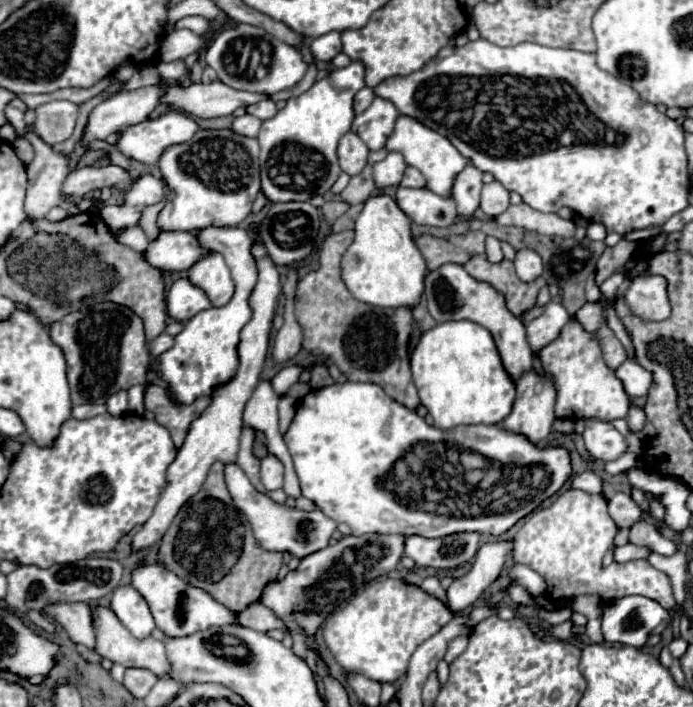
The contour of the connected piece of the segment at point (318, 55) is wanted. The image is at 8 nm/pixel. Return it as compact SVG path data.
M337 31L325 33L311 41L311 51L317 61L329 63L337 53L341 53L341 35Z

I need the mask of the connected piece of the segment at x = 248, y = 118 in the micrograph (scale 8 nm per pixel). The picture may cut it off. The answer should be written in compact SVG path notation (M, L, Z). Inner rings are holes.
M243 115L243 117L235 117L231 129L237 131L237 135L257 137L259 135L259 127L261 127L261 119L257 119L253 115Z

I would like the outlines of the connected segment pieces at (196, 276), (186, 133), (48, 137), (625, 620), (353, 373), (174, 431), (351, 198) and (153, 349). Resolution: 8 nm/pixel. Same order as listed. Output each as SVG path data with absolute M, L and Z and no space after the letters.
M209 253L197 261L189 271L187 279L205 291L213 307L223 307L233 297L235 285L225 259L219 253Z
M173 105L169 106L171 109L167 111L167 113L163 113L161 117L157 117L157 119L145 119L143 123L125 129L123 135L121 135L121 139L117 141L117 149L119 149L123 155L127 155L127 157L131 157L131 159L135 159L135 161L141 161L141 163L151 165L151 163L157 163L157 161L159 161L161 153L163 153L169 145L189 141L189 139L199 131L197 121L195 121L193 117L189 117L187 113L183 113L183 109L173 107Z
M51 101L35 109L33 131L47 143L55 145L71 137L77 123L79 107L71 101Z
M631 595L613 601L611 605L605 605L603 609L603 637L607 643L621 643L621 645L631 645L631 647L643 647L645 641L651 635L663 633L663 629L671 623L671 613L663 609L657 601Z
M353 231L333 233L319 249L319 269L307 273L295 293L295 315L303 329L303 347L311 355L329 357L349 381L379 383L389 397L417 409L417 387L409 369L411 309L383 309L357 301L341 281L339 261L353 241Z
M149 387L145 393L145 409L155 415L155 421L165 427L177 449L181 449L185 435L189 431L189 423L209 407L211 399L197 399L193 405L177 405L169 399L167 391L161 387Z
M367 165L365 171L361 171L361 175L351 177L349 185L341 193L341 199L349 205L355 205L355 203L367 201L373 195L373 191L375 191L375 185L371 179L371 165Z
M161 333L161 335L157 335L155 339L151 339L147 343L147 349L149 349L151 355L159 355L159 353L167 351L171 345L173 345L173 337L167 335L167 333Z

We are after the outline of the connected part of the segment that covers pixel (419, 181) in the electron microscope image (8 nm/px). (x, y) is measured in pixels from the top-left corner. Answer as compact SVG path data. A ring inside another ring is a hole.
M407 167L401 179L401 187L425 187L425 177L415 167Z

